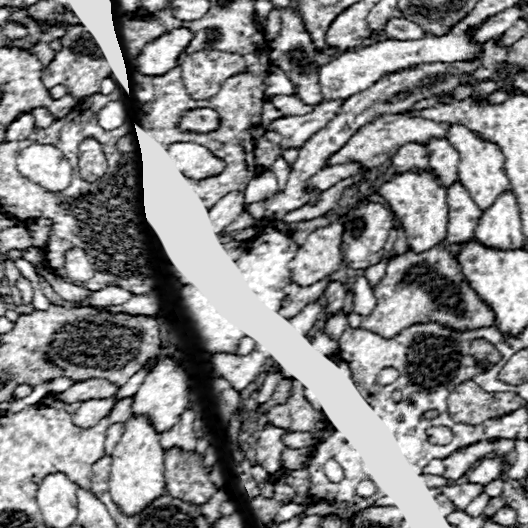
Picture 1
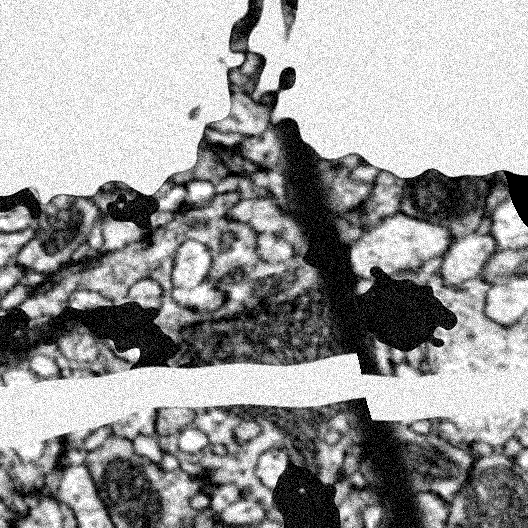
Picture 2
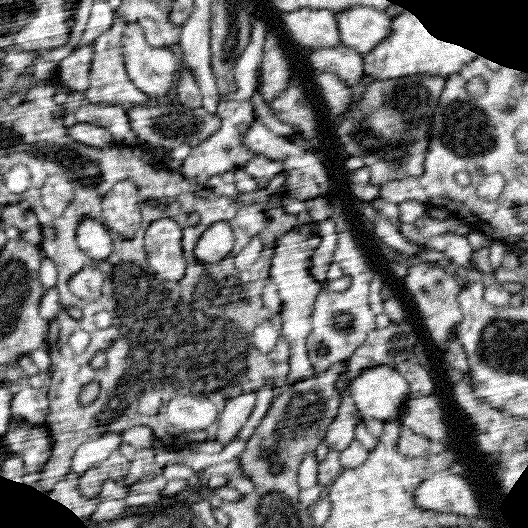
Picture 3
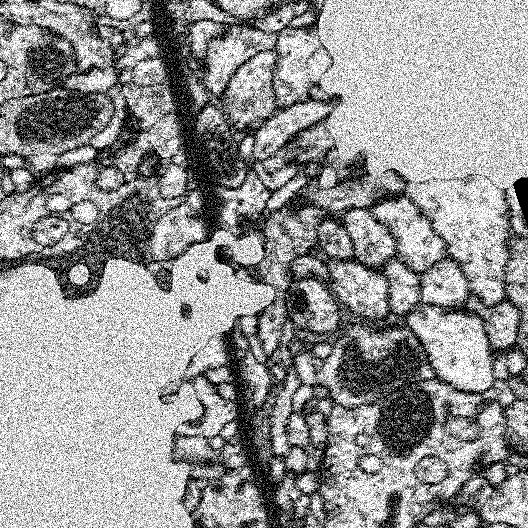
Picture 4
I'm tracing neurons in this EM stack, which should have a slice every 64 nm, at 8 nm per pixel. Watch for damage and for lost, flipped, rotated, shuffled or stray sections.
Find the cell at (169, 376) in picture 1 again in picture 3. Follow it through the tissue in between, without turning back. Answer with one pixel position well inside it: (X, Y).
(380, 392)

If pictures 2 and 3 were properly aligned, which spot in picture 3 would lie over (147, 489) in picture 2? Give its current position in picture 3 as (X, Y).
(15, 310)

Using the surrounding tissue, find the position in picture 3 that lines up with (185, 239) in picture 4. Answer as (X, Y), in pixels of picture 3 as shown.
(177, 250)

